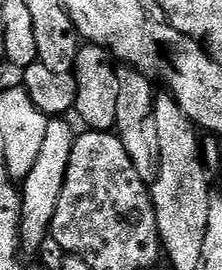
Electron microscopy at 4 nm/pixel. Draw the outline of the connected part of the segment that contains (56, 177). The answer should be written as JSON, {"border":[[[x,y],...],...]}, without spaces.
{"border":[[[55,117],[45,129],[45,142],[37,161],[26,178],[21,181],[21,206],[19,208],[19,241],[24,252],[38,252],[39,246],[50,236],[53,213],[57,213],[57,201],[61,201],[61,189],[65,185],[65,169],[69,169],[69,153],[73,153],[76,132],[71,131],[63,117]]]}

